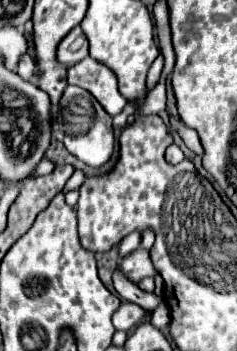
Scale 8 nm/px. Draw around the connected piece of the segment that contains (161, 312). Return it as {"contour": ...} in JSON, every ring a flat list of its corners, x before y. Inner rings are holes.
{"contour":[[160,302,158,308,152,312,152,318,150,318,150,324,156,324,158,330,166,332,168,330,168,324,170,324,170,310,166,306,166,302]]}

